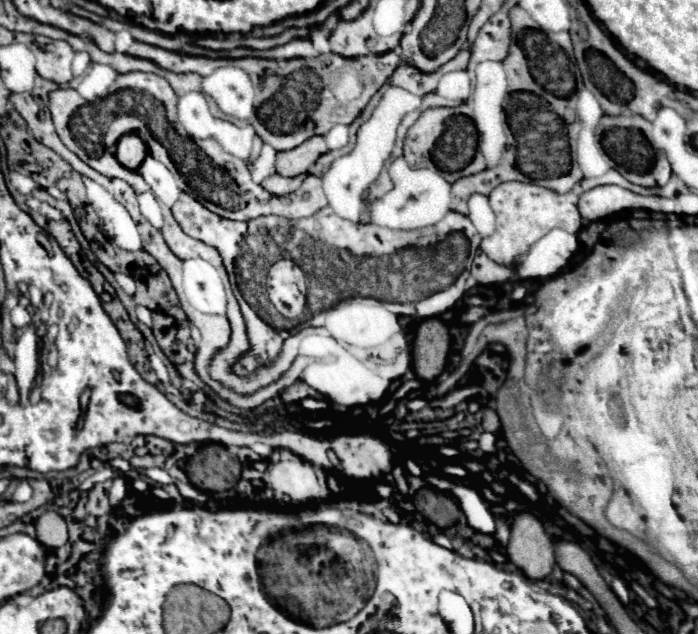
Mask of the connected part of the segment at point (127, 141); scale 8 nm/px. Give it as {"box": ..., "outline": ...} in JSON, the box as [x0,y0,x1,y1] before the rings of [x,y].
{"box":[116,134,148,170],"outline":[[[124,134],[118,140],[116,158],[122,166],[126,166],[130,170],[136,170],[142,164],[142,160],[146,158],[146,154],[148,154],[146,144],[142,142],[142,138],[138,134]]]}

